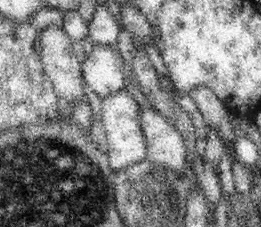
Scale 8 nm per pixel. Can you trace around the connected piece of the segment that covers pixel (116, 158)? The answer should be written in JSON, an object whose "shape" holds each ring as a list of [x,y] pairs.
{"shape":[[[124,89],[102,100],[103,115],[100,118],[108,142],[108,163],[111,168],[121,170],[129,164],[146,159],[144,126],[141,125],[141,107],[135,98]]]}

